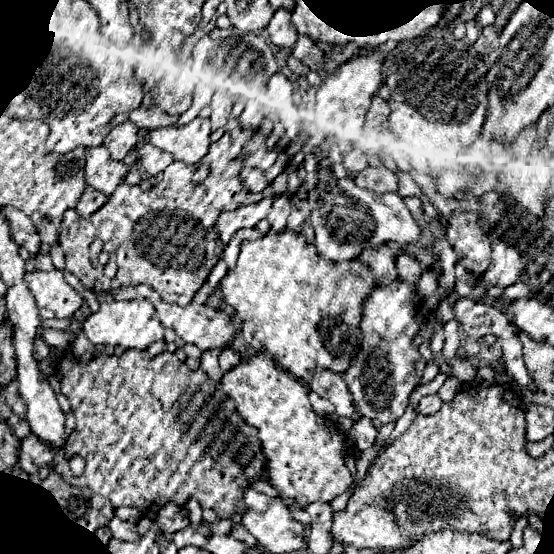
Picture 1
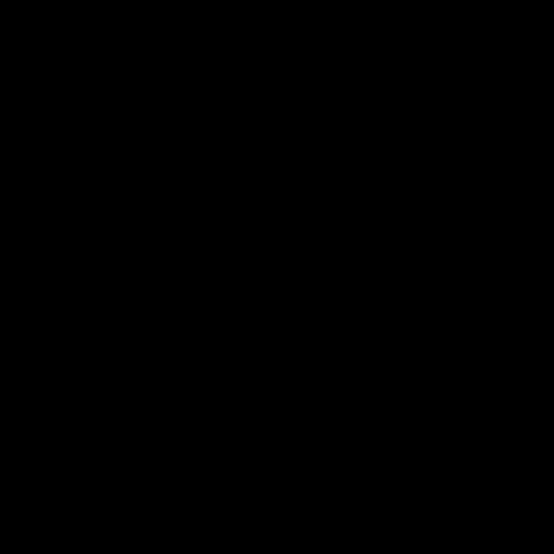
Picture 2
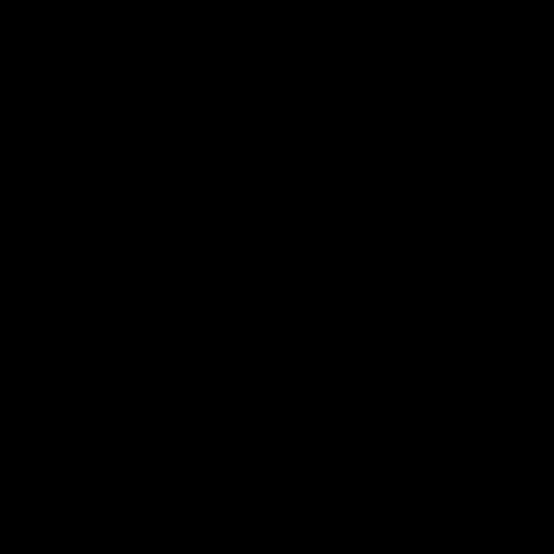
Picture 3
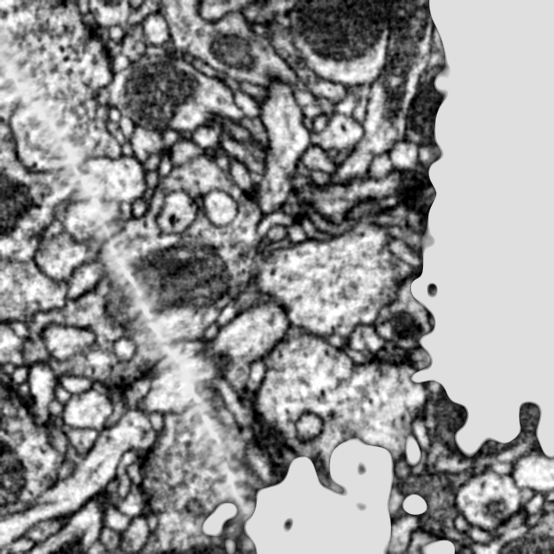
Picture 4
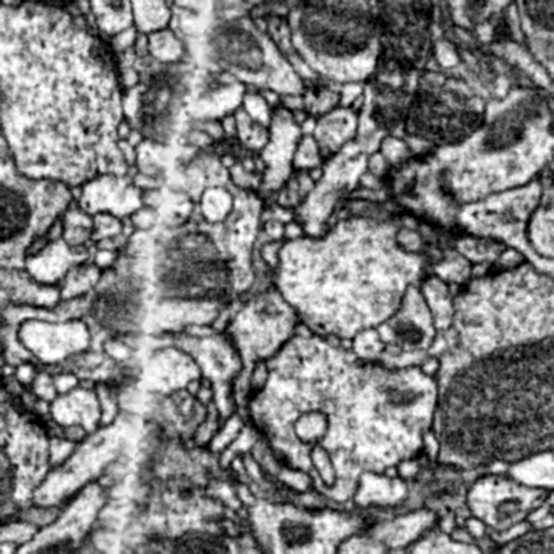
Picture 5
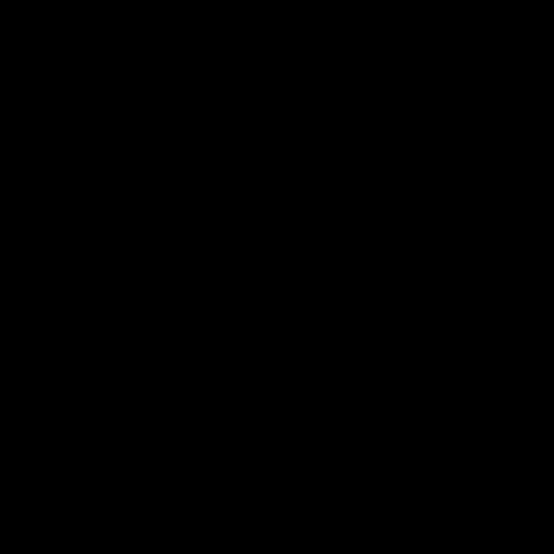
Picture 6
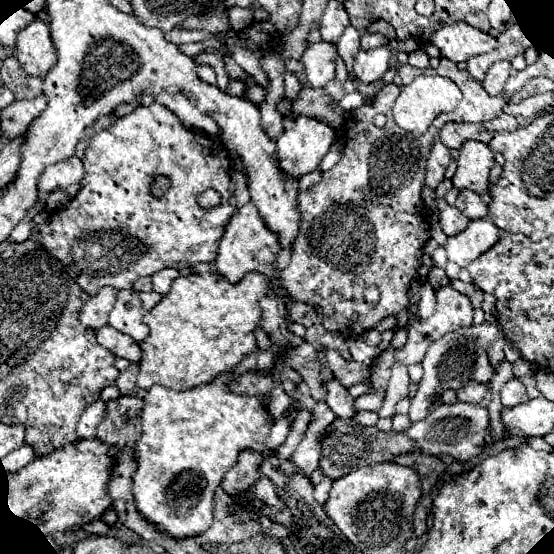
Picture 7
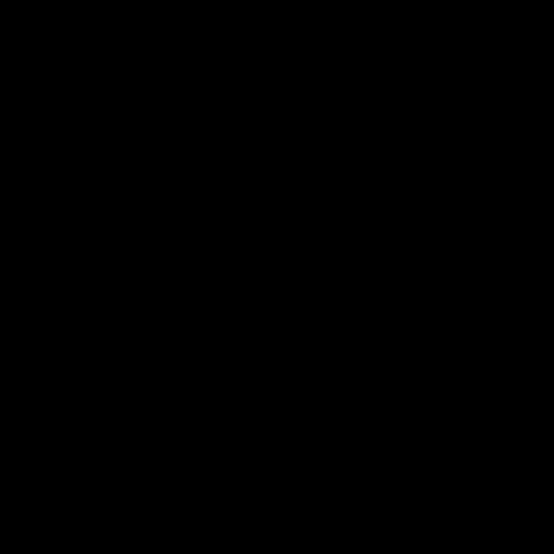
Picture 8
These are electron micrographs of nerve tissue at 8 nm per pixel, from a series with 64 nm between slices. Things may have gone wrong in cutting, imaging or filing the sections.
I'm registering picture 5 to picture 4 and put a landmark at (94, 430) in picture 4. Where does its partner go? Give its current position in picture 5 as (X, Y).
(83, 428)

